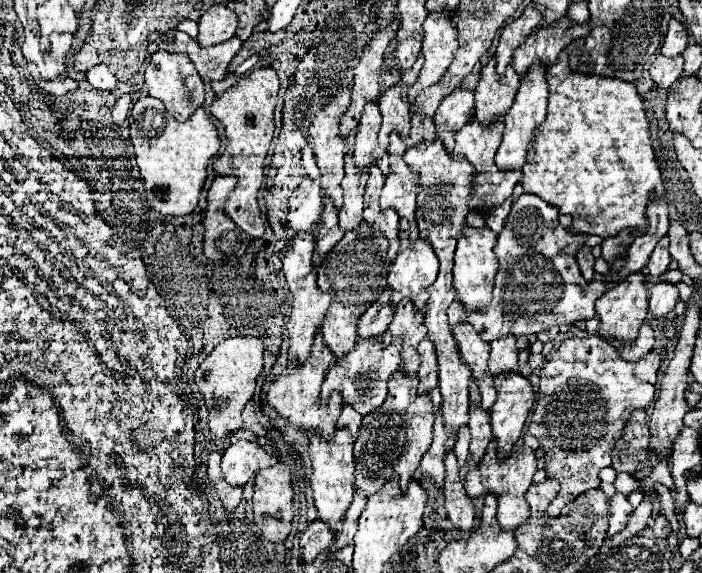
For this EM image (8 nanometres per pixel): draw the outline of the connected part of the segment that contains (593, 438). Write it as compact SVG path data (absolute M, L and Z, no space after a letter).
M600 336L568 338L544 364L544 368L540 370L538 402L536 408L532 410L528 432L538 438L540 448L544 450L546 474L560 482L560 492L554 498L554 502L548 506L552 516L560 514L562 506L572 502L578 494L600 486L598 472L610 466L612 446L622 436L622 430L630 420L632 412L638 408L646 408L654 400L658 366L660 366L660 356L656 352L650 352L638 362L624 362L616 352L616 348L606 340L602 340Z

